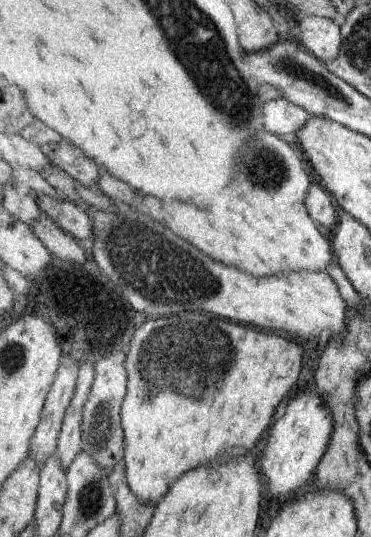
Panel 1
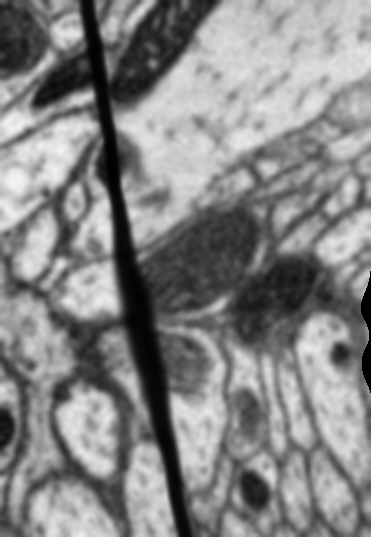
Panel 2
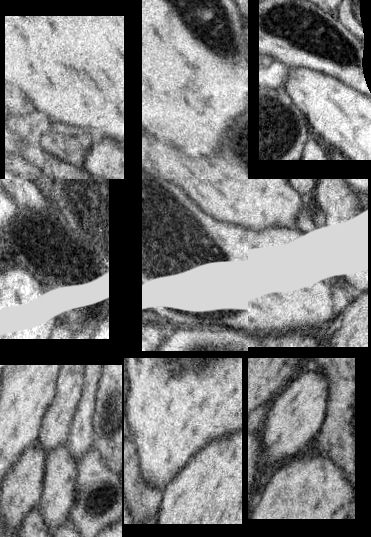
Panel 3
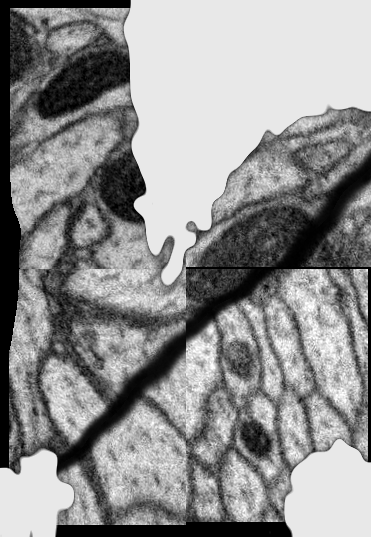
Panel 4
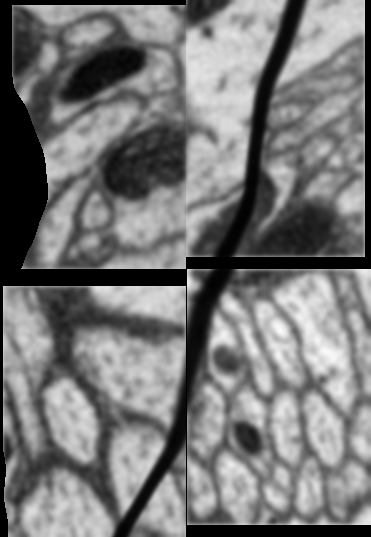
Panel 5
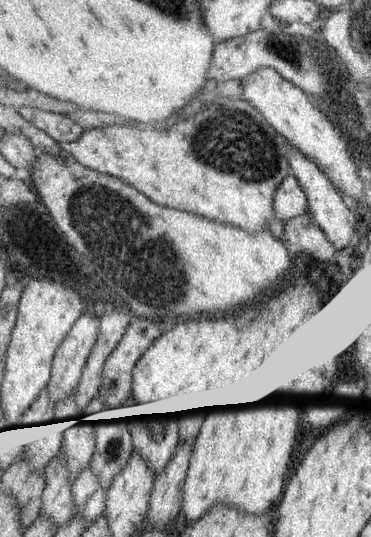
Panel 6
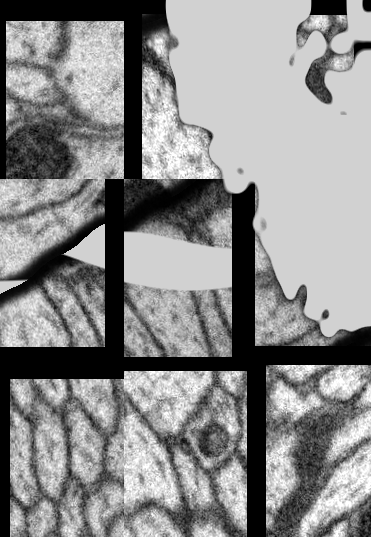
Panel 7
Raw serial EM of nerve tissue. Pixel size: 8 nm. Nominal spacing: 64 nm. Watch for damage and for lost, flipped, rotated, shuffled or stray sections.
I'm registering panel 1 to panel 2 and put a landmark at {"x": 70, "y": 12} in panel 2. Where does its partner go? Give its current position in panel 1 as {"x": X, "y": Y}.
{"x": 320, "y": 16}

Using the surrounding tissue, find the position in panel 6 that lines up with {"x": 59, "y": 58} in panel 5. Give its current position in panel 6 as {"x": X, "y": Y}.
{"x": 325, "y": 37}

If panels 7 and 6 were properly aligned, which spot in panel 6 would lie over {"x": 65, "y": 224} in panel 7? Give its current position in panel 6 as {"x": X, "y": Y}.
{"x": 168, "y": 229}

